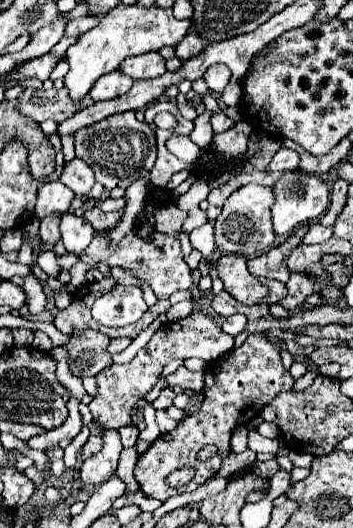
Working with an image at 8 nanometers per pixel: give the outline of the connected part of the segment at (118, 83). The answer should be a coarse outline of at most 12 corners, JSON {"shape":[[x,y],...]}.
{"shape":[[121,71],[103,75],[89,91],[93,101],[125,95],[133,79]]}

